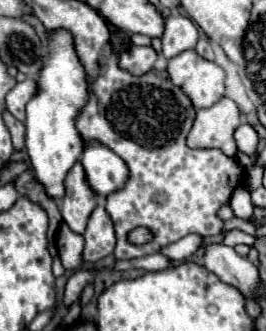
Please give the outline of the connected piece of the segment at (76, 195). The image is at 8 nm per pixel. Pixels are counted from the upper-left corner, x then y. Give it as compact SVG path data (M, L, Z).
M81 161L73 165L73 171L65 177L65 195L61 199L61 215L65 223L75 233L85 233L87 219L95 205L99 203L99 195L93 195L89 191L89 183L85 183L85 171L81 167Z

